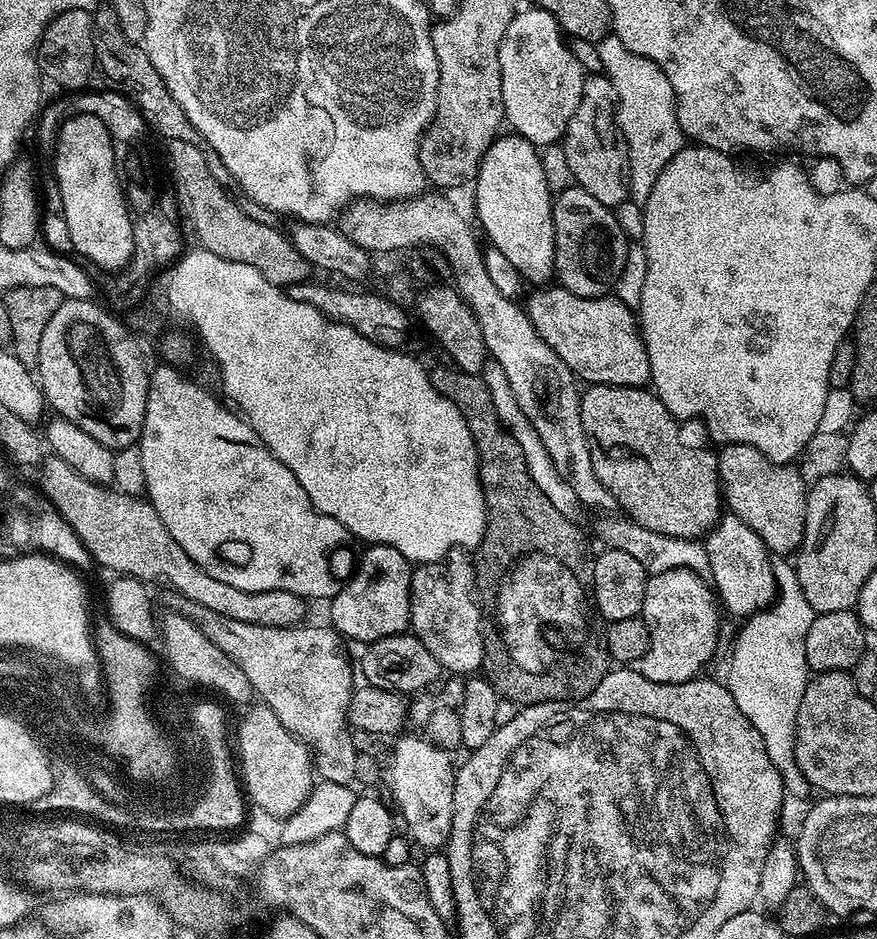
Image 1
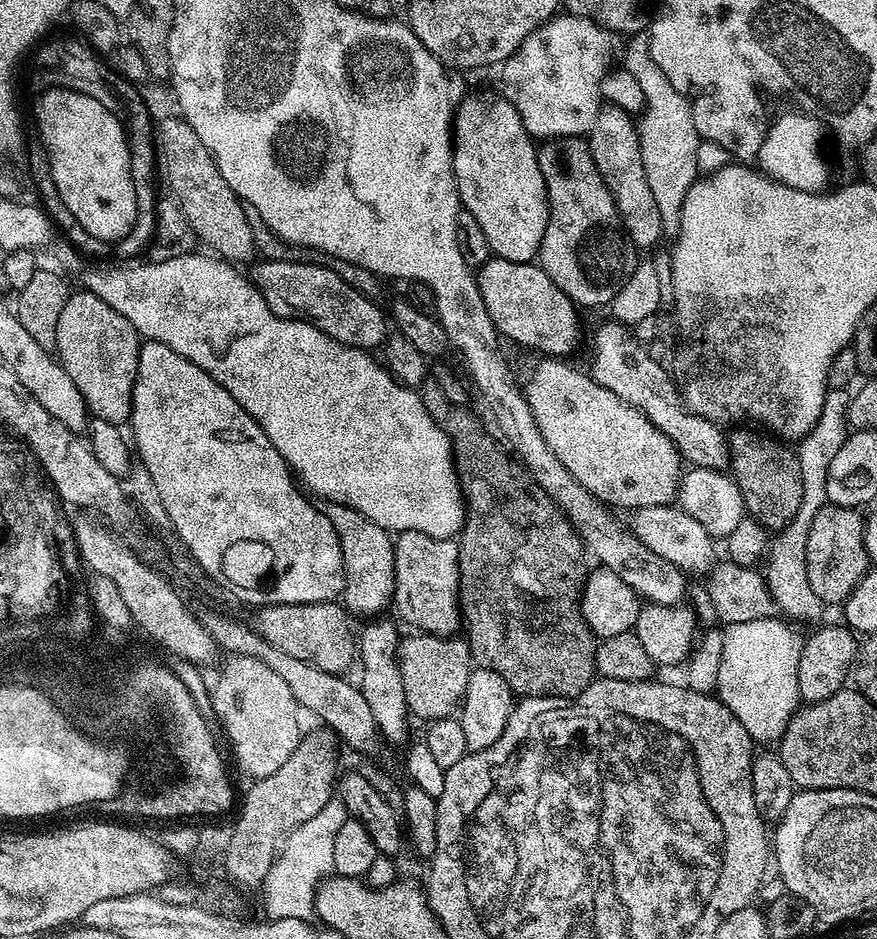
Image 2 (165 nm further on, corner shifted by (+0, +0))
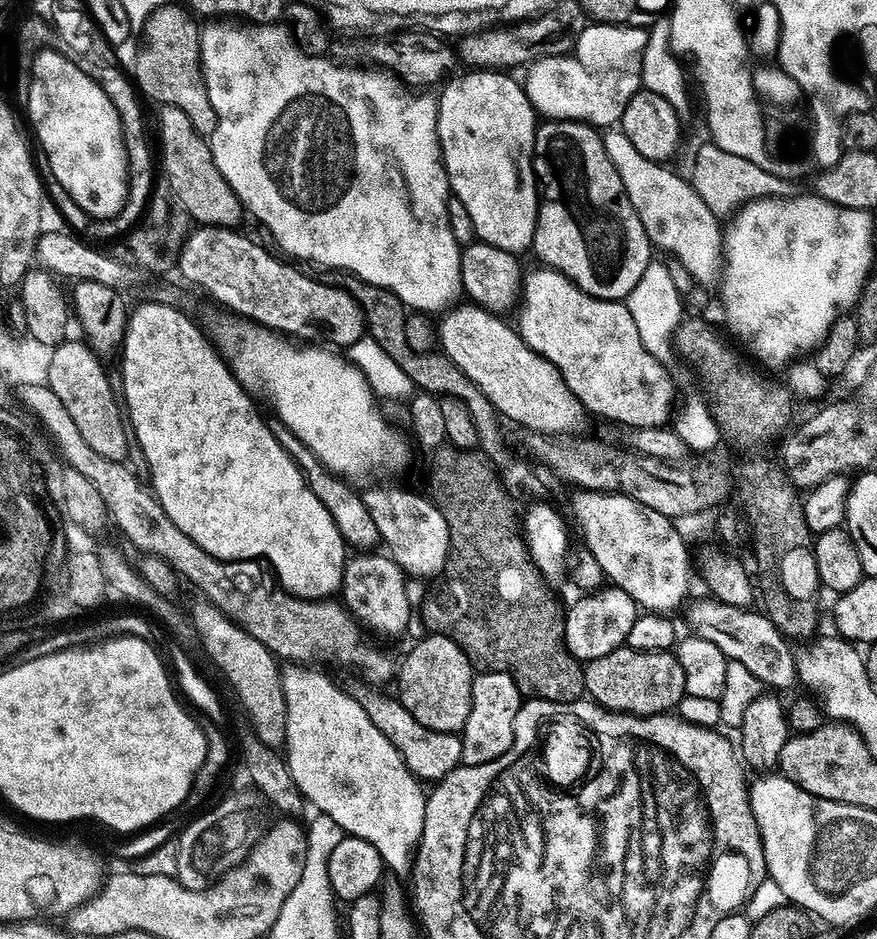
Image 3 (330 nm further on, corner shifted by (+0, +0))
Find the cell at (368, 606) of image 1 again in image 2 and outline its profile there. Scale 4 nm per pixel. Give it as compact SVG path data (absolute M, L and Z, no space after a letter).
M331 502L323 505L322 511L330 518L330 526L340 539L342 562L344 563L344 591L342 604L353 617L376 618L389 610L393 603L394 586L394 536L378 522L370 522L366 514L358 514L350 506Z

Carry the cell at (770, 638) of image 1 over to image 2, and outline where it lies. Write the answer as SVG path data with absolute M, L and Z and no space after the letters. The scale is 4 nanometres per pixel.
M767 616L754 622L729 624L723 629L718 698L746 726L746 734L760 746L775 745L784 736L792 716L801 707L798 658L802 647L791 623Z

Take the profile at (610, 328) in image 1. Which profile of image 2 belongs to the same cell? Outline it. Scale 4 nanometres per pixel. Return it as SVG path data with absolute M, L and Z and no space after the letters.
M489 258L478 272L482 302L505 341L513 340L548 358L568 358L580 344L580 316L577 305L555 284L539 263L519 264Z

